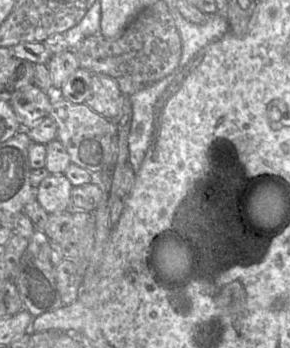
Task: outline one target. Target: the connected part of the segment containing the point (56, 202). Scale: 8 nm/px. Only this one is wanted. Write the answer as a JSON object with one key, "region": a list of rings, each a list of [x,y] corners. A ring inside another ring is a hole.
{"region":[[[50,174],[35,189],[34,197],[47,213],[57,214],[70,209],[72,188],[64,174]]]}

